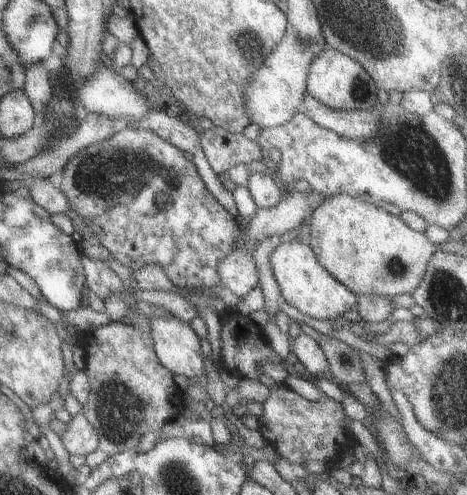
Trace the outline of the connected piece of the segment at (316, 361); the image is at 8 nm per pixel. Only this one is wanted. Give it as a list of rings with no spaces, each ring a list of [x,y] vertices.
[[[299,333],[290,343],[290,360],[299,360],[305,370],[313,376],[326,376],[328,362],[315,337]]]

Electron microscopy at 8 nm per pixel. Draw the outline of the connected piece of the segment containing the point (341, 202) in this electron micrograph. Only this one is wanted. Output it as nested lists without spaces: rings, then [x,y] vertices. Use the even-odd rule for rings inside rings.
[[[337,193],[325,200],[311,211],[308,245],[317,262],[337,282],[345,285],[353,294],[369,293],[388,299],[403,293],[411,293],[421,282],[427,261],[436,251],[422,232],[411,230],[398,216],[389,214],[379,205],[365,202],[363,199]]]

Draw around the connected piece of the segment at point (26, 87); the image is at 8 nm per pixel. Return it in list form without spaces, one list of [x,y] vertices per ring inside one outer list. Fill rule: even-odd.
[[[41,61],[26,66],[20,91],[29,99],[35,118],[42,119],[46,106],[53,102],[53,92],[48,72]]]

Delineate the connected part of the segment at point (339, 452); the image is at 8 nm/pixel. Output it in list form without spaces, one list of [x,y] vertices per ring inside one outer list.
[[[284,383],[275,384],[268,390],[268,396],[262,402],[261,415],[258,417],[258,431],[275,452],[286,462],[300,464],[305,460],[315,460],[319,464],[334,468],[339,457],[352,456],[355,437],[341,421],[341,405],[329,398],[321,397],[317,401],[308,401],[289,389]]]

